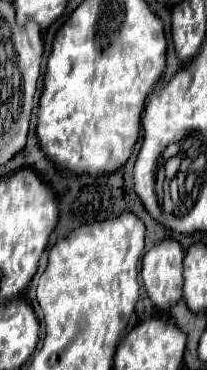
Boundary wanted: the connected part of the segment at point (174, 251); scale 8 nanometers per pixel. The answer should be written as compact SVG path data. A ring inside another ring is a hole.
M164 240L152 246L142 260L142 282L146 294L154 306L162 312L170 312L174 304L182 300L182 260L184 250L176 240Z

